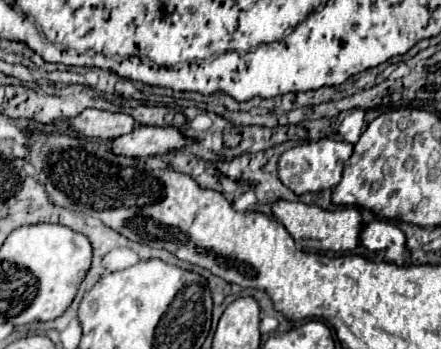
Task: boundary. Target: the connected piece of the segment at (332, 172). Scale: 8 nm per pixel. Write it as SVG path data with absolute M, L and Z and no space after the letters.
M322 138L320 141L304 141L284 151L278 159L278 179L292 189L296 195L304 193L318 193L322 189L334 189L342 179L344 163L352 155L352 145L346 141L332 141L331 138Z

